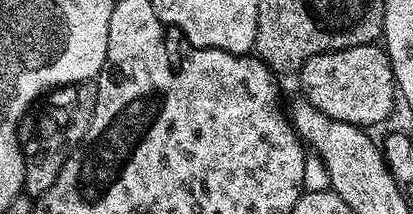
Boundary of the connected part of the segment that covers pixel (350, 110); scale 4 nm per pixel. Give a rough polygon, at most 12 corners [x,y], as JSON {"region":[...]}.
{"region":[[382,44],[329,51],[297,74],[329,119],[379,125],[397,105]]}

